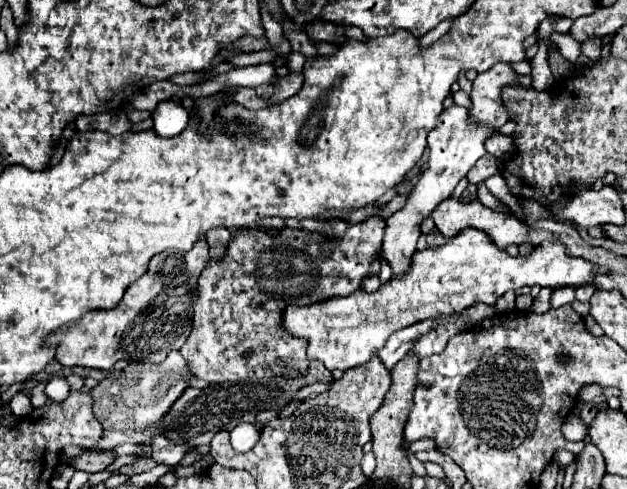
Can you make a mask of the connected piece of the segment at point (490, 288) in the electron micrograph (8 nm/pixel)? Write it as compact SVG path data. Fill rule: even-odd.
M466 230L448 240L444 246L438 248L426 248L422 252L416 252L412 258L412 268L402 278L392 278L388 284L380 286L378 292L360 292L356 290L352 296L346 298L332 298L324 300L320 304L312 306L288 306L282 316L282 326L292 336L306 338L308 344L308 356L312 360L320 360L328 370L348 370L366 364L388 340L390 334L412 326L422 320L430 320L436 316L452 316L462 310L468 310L470 306L482 302L482 304L494 304L500 296L504 296L508 290L518 290L522 286L548 286L548 288L562 288L562 286L582 286L590 284L592 276L596 272L608 272L606 268L598 268L590 264L588 260L572 260L562 244L548 242L540 244L540 248L534 248L530 256L510 256L506 250L500 250L488 240L488 236L480 230Z

